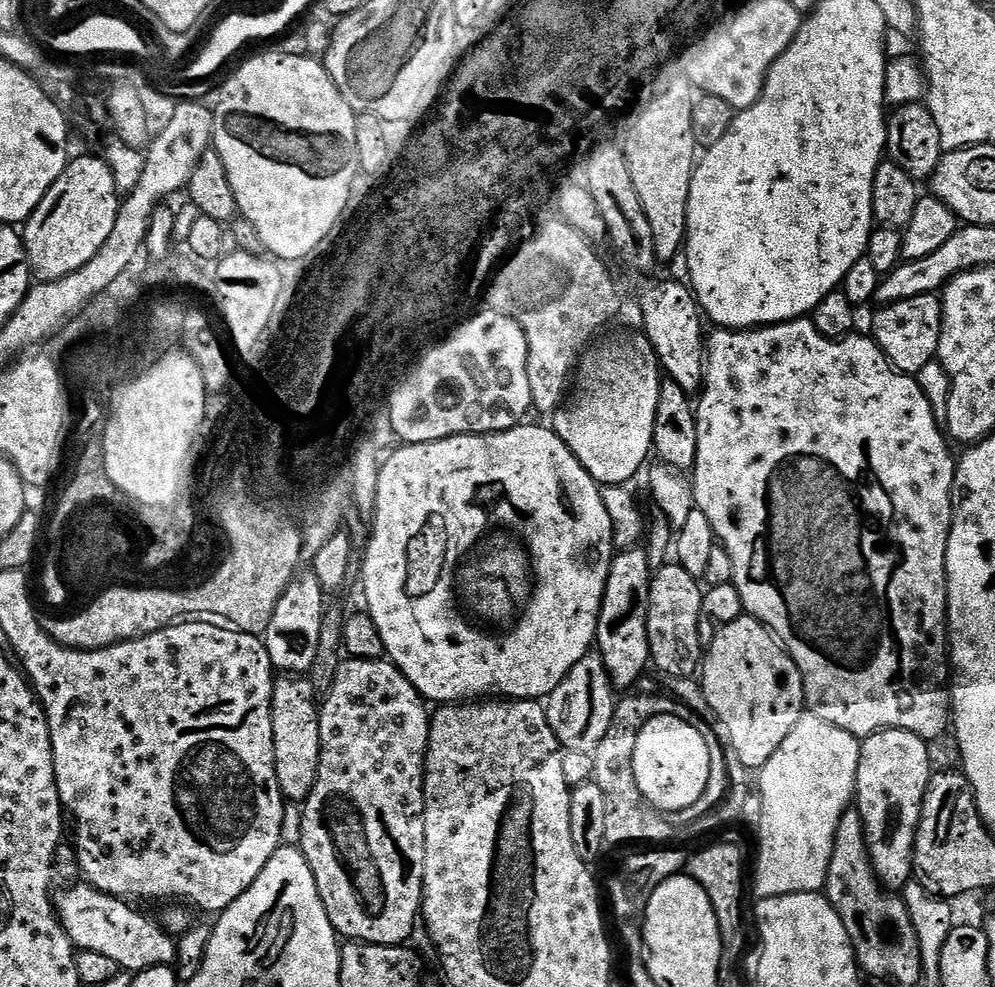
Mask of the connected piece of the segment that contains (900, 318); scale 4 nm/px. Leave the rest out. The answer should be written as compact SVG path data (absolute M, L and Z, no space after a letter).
M939 295L906 298L897 304L885 304L879 311L872 320L870 335L897 372L918 374L922 366L937 359L936 351L942 326Z

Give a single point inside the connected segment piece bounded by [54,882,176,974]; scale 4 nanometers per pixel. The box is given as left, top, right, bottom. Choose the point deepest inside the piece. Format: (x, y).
(95, 922)

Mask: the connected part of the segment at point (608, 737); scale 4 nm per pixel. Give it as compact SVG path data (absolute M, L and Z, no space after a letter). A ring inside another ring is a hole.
M625 695L616 700L616 709L610 718L610 730L598 742L596 751L591 753L593 758L593 774L591 779L602 790L606 806L606 830L605 845L628 844L631 840L649 840L649 845L664 846L667 840L684 840L688 835L700 836L707 828L716 828L715 815L708 814L701 820L696 820L692 825L675 824L675 819L661 814L651 807L644 795L638 790L634 782L634 770L632 769L632 751L638 742L638 734L646 722L650 722L659 716L676 716L679 720L689 721L697 726L704 724L702 714L690 705L681 703L671 695L666 696L632 696Z

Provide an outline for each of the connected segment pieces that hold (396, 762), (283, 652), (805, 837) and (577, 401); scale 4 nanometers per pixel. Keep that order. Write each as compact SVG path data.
M345 659L337 670L337 677L334 678L334 684L328 694L323 697L322 703L319 705L320 728L321 728L321 754L320 754L320 772L317 774L317 781L314 782L314 788L309 794L307 800L302 804L303 816L301 818L301 842L299 849L303 852L306 862L310 866L310 870L314 874L314 882L318 886L318 894L322 898L322 906L326 906L326 918L330 918L330 922L334 926L337 937L343 938L348 942L359 942L362 944L391 944L393 946L403 945L408 942L415 930L416 924L418 928L418 917L422 912L422 901L424 899L424 863L426 862L426 834L424 833L424 759L428 757L428 726L430 723L430 712L426 707L426 701L420 695L418 689L408 681L404 675L400 673L400 669L387 659L378 660L355 660Z
M312 572L302 574L297 575L285 590L262 636L273 669L282 674L306 674L316 657L320 641L326 591Z
M805 714L786 734L786 742L774 750L770 762L766 762L763 768L759 769L760 776L760 853L756 856L756 892L760 900L774 898L775 896L785 896L786 894L798 894L799 892L820 892L824 887L828 877L828 867L830 858L834 850L834 834L838 830L838 822L847 808L853 807L856 794L856 775L858 774L858 762L860 761L861 741L855 736L851 736L846 730L838 726L830 726L830 722L822 722L822 718Z
M643 334L620 336L605 344L596 342L583 353L574 372L574 391L556 409L551 417L551 427L597 484L627 485L628 480L634 479L639 474L640 467L647 462L648 452L650 456L653 451L654 418L658 410L661 383L660 361L656 359L652 345L648 343L648 337Z

